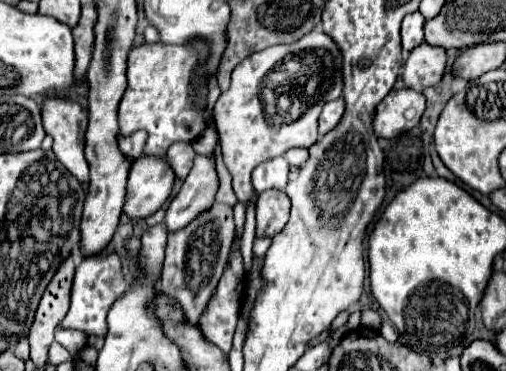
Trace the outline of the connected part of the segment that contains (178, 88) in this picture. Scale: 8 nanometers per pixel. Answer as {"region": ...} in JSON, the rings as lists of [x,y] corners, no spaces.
{"region":[[[142,44],[132,48],[128,54],[128,88],[118,106],[118,138],[132,136],[136,130],[145,130],[148,134],[145,154],[165,156],[166,150],[174,142],[192,142],[198,132],[202,132],[202,114],[200,106],[206,102],[206,86],[202,86],[202,98],[198,108],[192,108],[188,102],[188,86],[192,76],[192,66],[202,60],[206,52],[202,48],[182,48],[172,44]]]}

